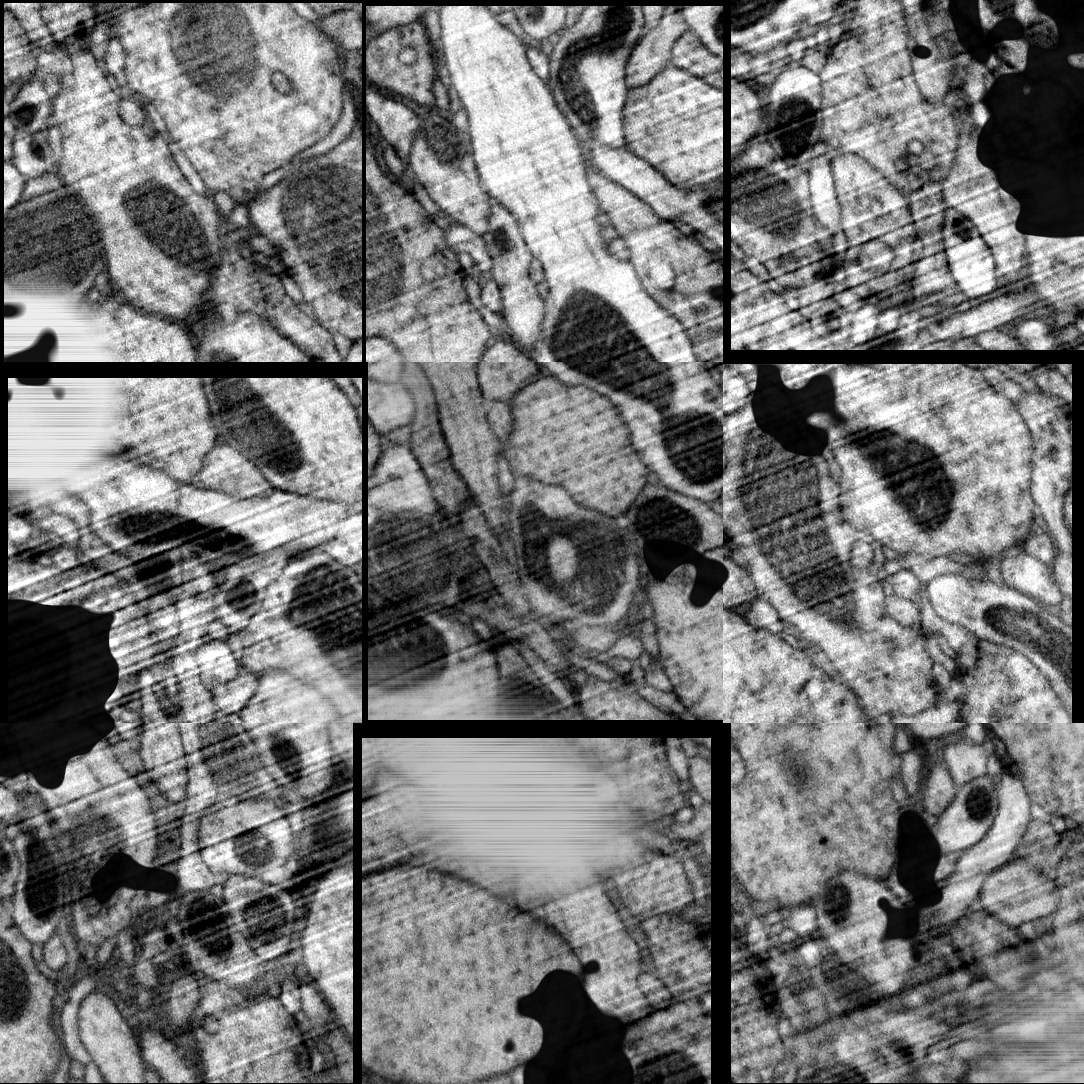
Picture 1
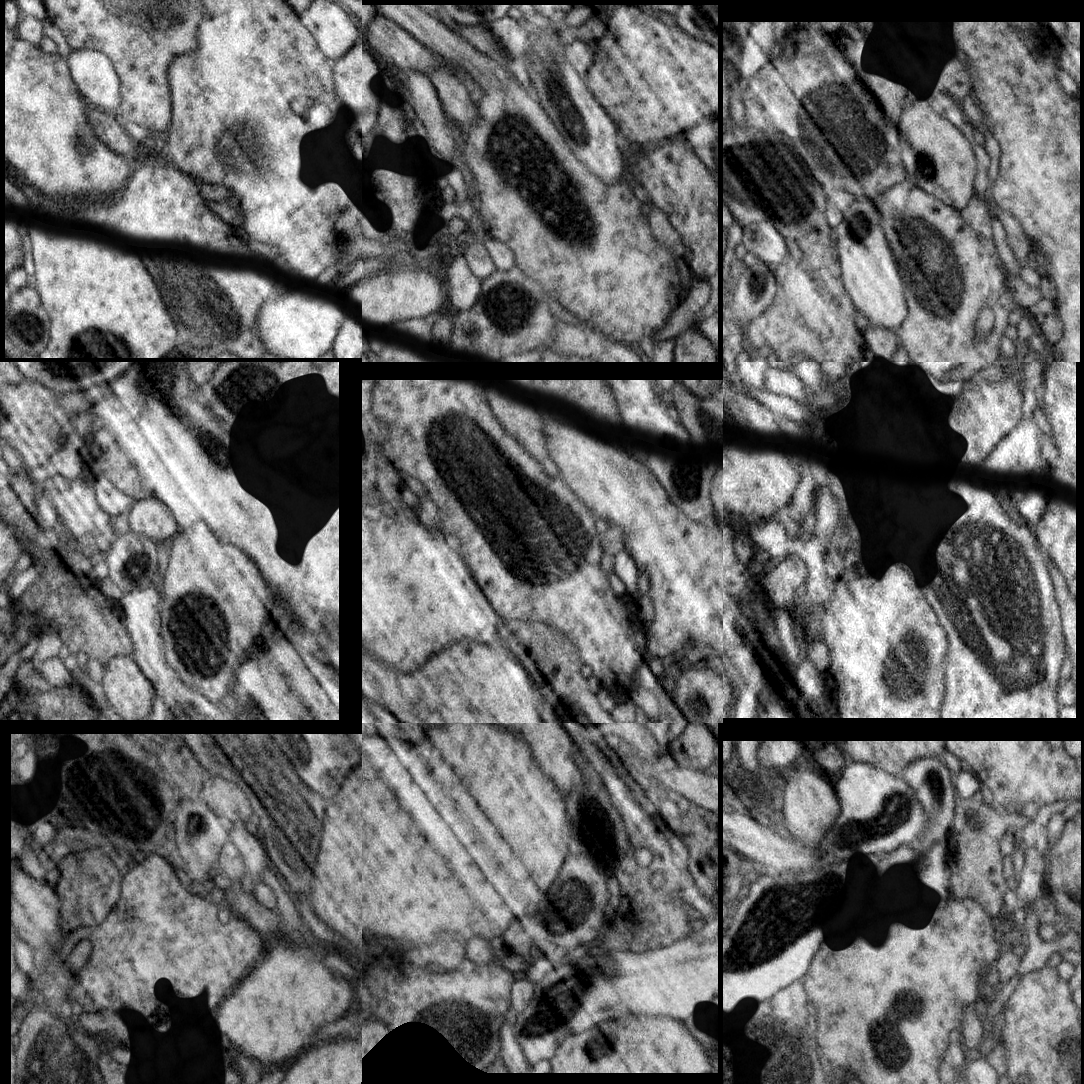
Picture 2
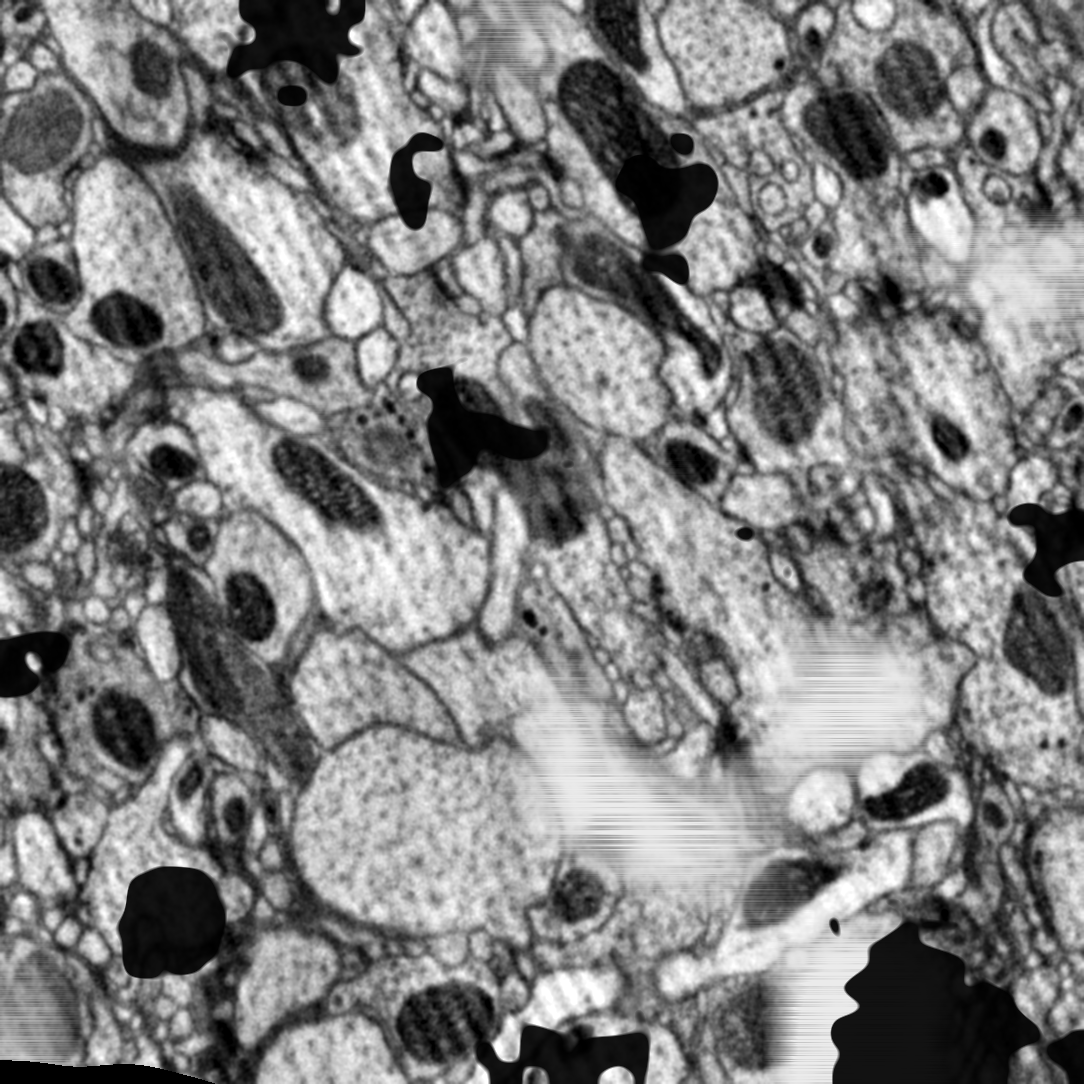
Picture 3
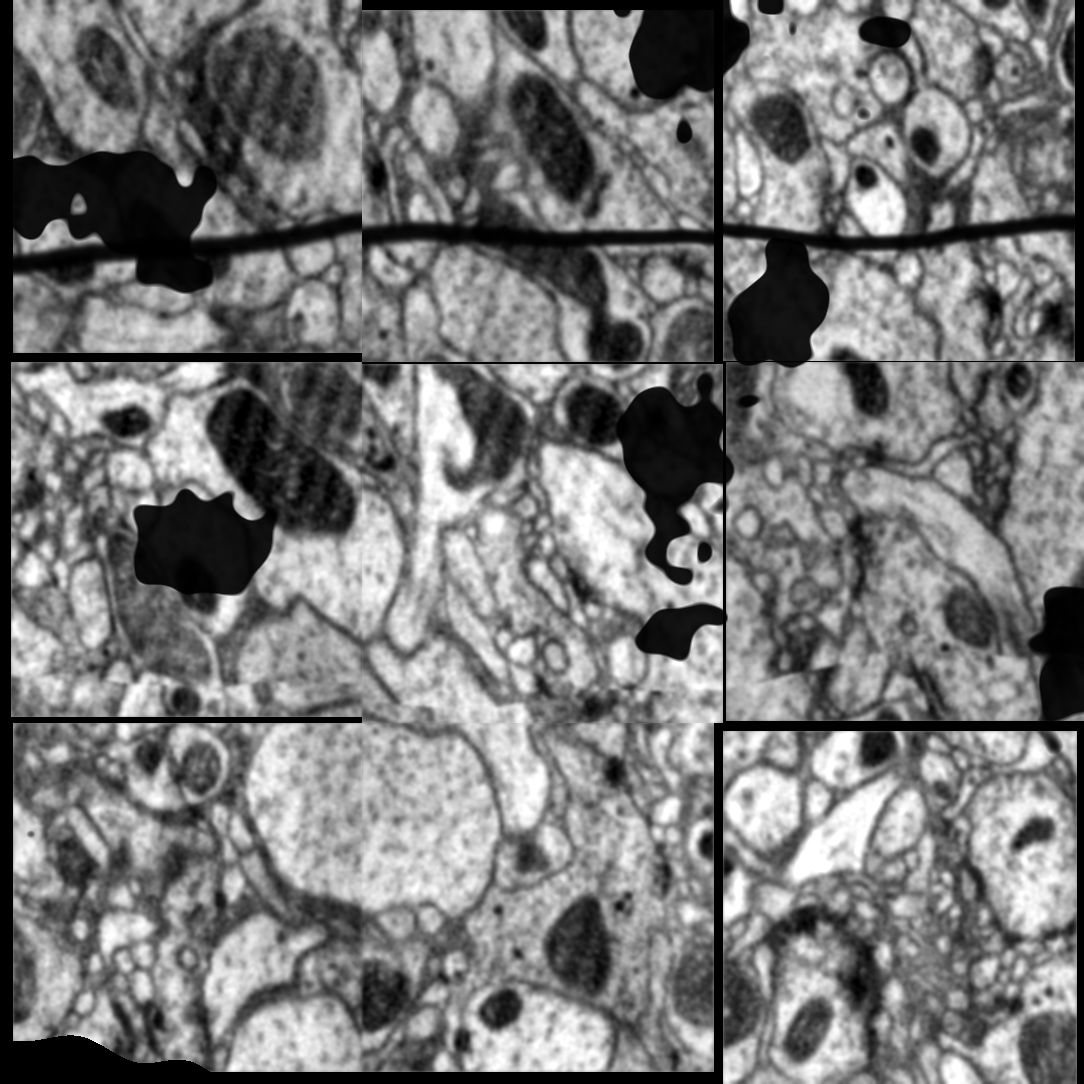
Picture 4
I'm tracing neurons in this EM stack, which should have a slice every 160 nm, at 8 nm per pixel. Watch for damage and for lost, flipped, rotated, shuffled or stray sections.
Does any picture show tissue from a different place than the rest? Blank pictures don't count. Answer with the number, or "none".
none

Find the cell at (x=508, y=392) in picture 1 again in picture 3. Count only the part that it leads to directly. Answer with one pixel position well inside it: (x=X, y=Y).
(x=479, y=269)

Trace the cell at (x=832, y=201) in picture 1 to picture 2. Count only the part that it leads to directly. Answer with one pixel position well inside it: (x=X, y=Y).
(x=763, y=241)

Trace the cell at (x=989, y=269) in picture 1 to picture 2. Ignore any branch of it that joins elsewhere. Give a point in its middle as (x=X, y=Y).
(x=874, y=282)

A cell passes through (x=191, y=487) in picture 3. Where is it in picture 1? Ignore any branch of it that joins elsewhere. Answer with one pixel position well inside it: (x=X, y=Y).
(x=216, y=661)

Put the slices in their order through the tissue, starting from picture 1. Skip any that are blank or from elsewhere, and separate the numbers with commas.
1, 4, 3, 2

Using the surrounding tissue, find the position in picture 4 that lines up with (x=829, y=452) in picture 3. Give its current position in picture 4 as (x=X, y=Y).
(x=755, y=415)

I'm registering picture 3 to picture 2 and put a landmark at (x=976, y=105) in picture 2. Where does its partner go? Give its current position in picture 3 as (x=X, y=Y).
(x=1040, y=77)

